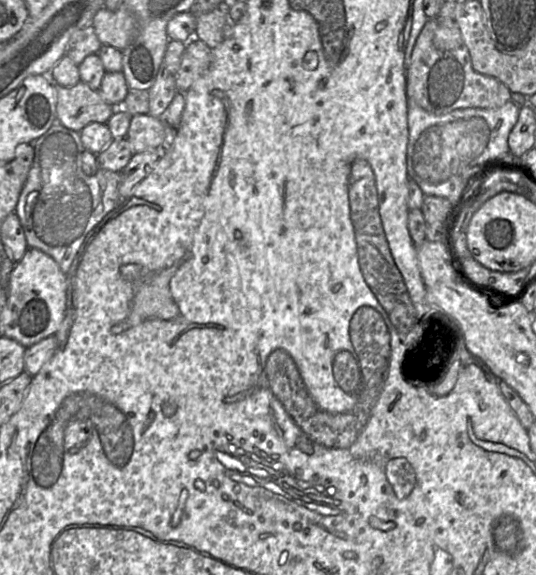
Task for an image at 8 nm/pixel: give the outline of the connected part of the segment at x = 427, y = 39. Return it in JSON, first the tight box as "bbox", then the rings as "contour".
{"bbox":[406,18,511,115],"contour":[[[431,18],[424,25],[406,69],[406,95],[408,102],[434,115],[463,108],[494,109],[511,100],[506,85],[473,69],[468,48],[453,18]]]}

